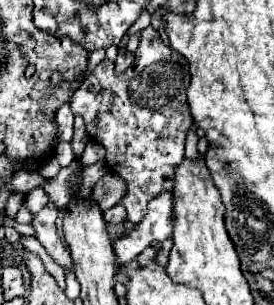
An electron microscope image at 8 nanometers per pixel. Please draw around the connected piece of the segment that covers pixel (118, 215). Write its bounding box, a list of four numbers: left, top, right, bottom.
[103,203,125,223]

